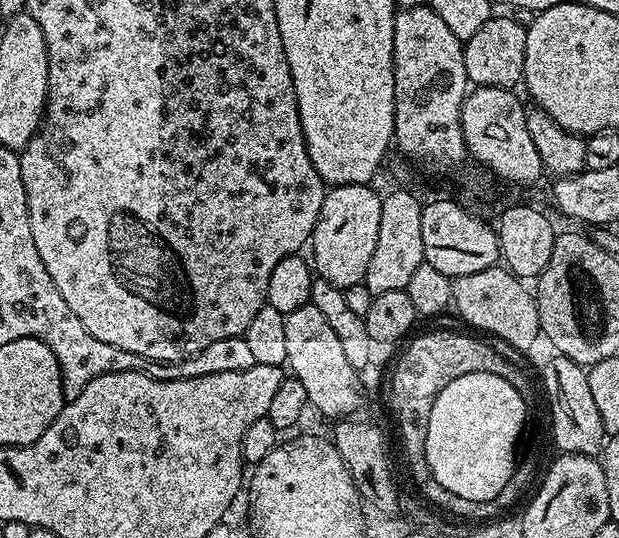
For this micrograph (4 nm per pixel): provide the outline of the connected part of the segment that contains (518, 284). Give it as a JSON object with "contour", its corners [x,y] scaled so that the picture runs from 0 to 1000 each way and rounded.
{"contour":[[[803,493],[779,500],[779,507],[753,507],[730,519],[730,571],[771,617],[790,615],[814,638],[853,652],[874,628],[872,599],[866,552],[853,541],[845,524],[835,519],[819,496]]]}

